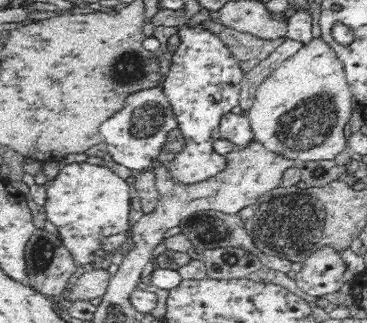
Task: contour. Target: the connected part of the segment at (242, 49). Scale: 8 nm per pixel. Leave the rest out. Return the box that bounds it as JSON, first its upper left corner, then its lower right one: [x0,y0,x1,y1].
[200,19,285,73]

